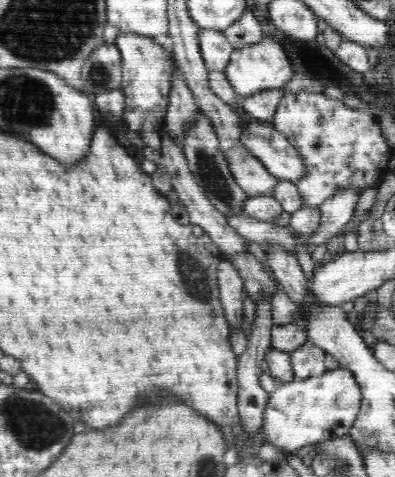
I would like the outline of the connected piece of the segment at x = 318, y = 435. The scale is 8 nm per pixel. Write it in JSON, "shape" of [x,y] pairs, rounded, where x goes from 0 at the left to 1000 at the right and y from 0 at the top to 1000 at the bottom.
{"shape":[[[856,769],[810,788],[739,795],[714,803],[681,826],[668,862],[668,931],[714,943],[724,954],[747,952],[777,933],[866,918],[884,912],[909,868],[916,843],[914,813],[878,771]]]}

